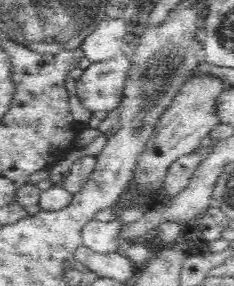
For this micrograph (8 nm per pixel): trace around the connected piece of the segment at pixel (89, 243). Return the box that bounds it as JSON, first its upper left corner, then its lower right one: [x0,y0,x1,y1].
[82,219,125,255]

